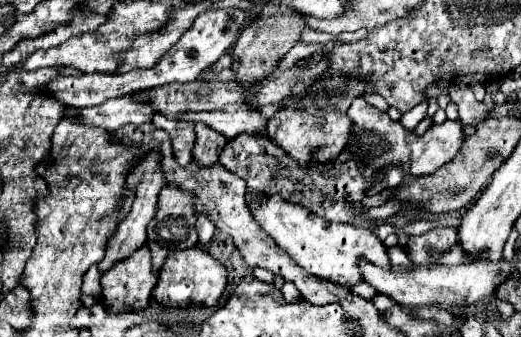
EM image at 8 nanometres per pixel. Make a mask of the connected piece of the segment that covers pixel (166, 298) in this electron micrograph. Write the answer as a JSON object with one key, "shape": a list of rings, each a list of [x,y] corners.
{"shape":[[[193,246],[183,252],[173,252],[165,260],[165,266],[159,270],[159,284],[153,288],[153,300],[171,308],[187,308],[191,304],[217,304],[227,284],[227,270],[203,248]]]}

